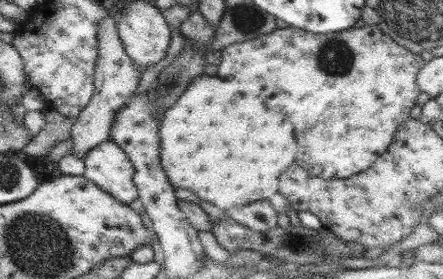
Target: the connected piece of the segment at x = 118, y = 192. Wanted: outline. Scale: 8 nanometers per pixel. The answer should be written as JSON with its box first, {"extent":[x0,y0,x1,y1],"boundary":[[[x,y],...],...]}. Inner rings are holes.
{"extent":[83,140,139,205],"boundary":[[[110,140],[102,142],[85,155],[84,162],[85,171],[83,176],[96,184],[96,186],[99,186],[112,198],[129,205],[139,197],[139,192],[133,179],[135,173],[134,165],[126,156],[126,152],[118,144]]]}

